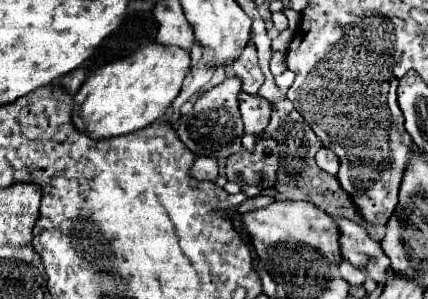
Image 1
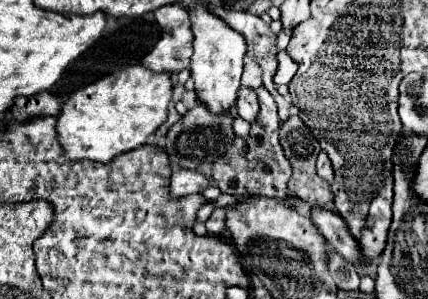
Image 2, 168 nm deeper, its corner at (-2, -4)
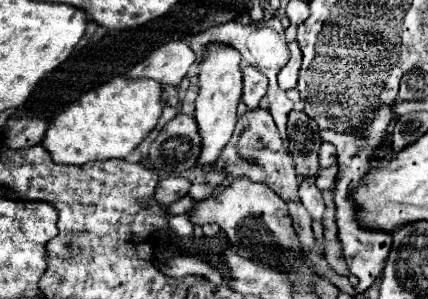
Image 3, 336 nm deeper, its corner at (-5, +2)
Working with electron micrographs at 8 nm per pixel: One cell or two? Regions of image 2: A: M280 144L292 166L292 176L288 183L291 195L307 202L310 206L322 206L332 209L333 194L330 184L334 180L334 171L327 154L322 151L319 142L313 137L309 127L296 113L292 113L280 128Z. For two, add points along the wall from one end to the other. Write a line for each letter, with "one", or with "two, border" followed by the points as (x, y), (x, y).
A: two, border (321, 150), (316, 157), (315, 170), (329, 185)

